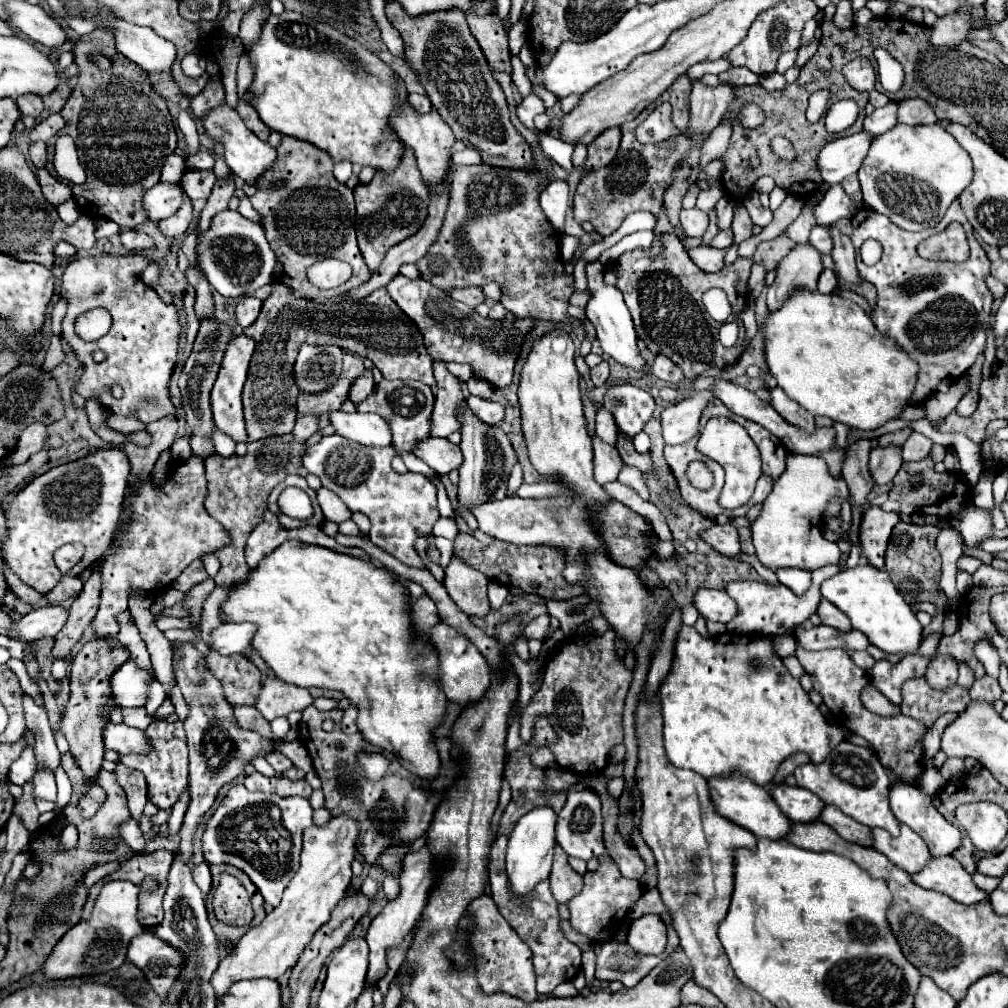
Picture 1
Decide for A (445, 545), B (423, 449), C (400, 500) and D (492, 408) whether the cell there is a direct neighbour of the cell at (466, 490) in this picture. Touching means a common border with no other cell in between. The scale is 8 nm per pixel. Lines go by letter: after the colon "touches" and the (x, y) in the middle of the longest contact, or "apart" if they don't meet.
A: apart
B: touches (462, 455)
C: apart
D: touches (478, 416)

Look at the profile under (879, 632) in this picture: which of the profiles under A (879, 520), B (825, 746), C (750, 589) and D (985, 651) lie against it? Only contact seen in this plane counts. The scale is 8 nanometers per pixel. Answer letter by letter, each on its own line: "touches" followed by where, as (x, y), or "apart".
A: touches (872, 566)
B: apart
C: touches (824, 581)
D: apart

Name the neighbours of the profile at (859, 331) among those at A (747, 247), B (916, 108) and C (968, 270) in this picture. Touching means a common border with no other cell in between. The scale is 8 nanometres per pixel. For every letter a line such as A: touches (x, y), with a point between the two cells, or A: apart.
A: apart
B: apart
C: touches (904, 351)

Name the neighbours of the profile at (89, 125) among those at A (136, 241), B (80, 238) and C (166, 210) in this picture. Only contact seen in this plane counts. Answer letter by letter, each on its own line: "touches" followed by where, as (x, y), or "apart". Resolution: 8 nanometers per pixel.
A: touches (131, 228)
B: touches (88, 217)
C: touches (143, 201)

